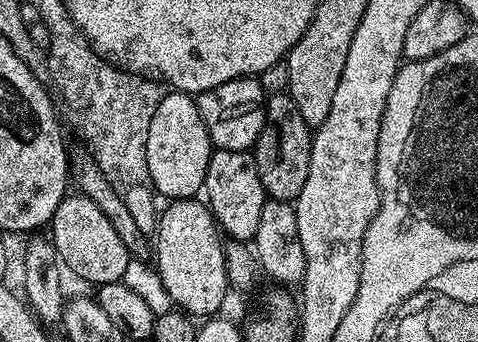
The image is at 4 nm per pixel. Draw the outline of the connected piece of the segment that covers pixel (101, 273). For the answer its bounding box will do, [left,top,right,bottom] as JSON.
[50,195,130,287]

